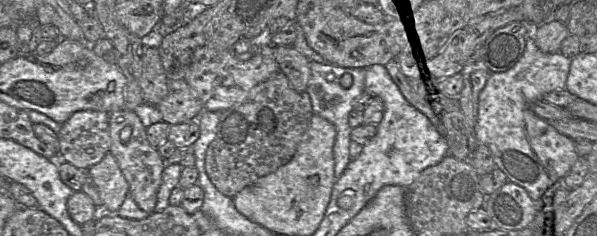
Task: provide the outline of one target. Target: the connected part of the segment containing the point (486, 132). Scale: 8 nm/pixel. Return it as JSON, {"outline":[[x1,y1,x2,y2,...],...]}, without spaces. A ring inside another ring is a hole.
{"outline":[[529,36,523,56,517,64,506,72,492,72,479,96,478,120,475,135,479,144,486,145,492,152,494,162,506,175,509,182,523,187,535,202,544,192,559,180,565,178,579,159,576,141,559,133,548,121,537,116,531,105,543,100,546,93,566,88,571,58,558,53,546,53]]}

